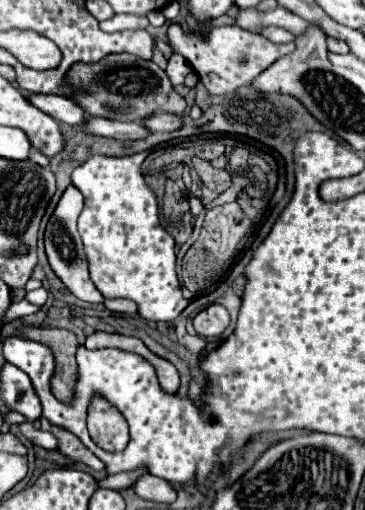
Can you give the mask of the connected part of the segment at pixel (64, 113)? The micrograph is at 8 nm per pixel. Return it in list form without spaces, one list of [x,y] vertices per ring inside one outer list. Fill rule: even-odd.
[[[32,94],[30,102],[36,104],[42,112],[52,116],[58,122],[70,124],[70,126],[82,126],[88,120],[88,114],[72,100],[64,96],[44,96],[44,94]]]

